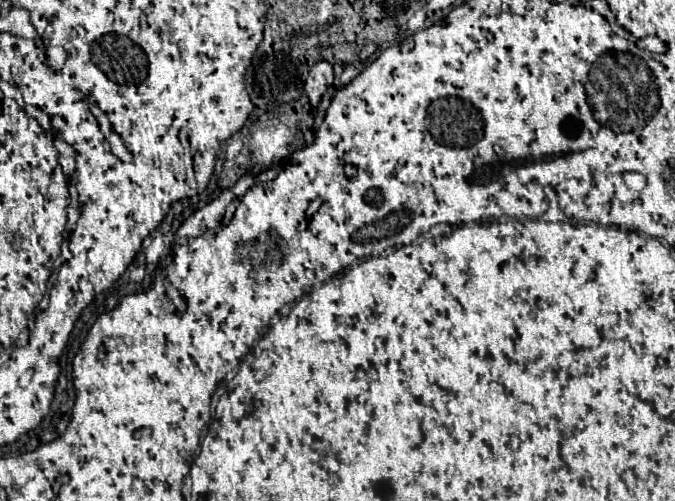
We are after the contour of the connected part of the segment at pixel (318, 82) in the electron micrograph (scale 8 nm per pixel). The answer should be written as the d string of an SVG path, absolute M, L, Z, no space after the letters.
M319 61L311 67L309 71L309 77L305 81L305 93L311 101L311 105L315 107L321 99L321 95L327 91L329 85L333 85L333 65L327 63L327 61Z

